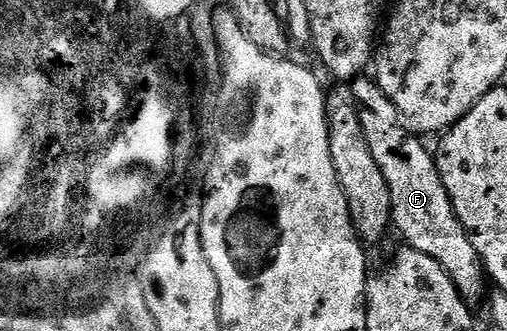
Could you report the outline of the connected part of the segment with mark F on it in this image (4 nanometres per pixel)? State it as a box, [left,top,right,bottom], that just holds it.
[351,75,490,307]

